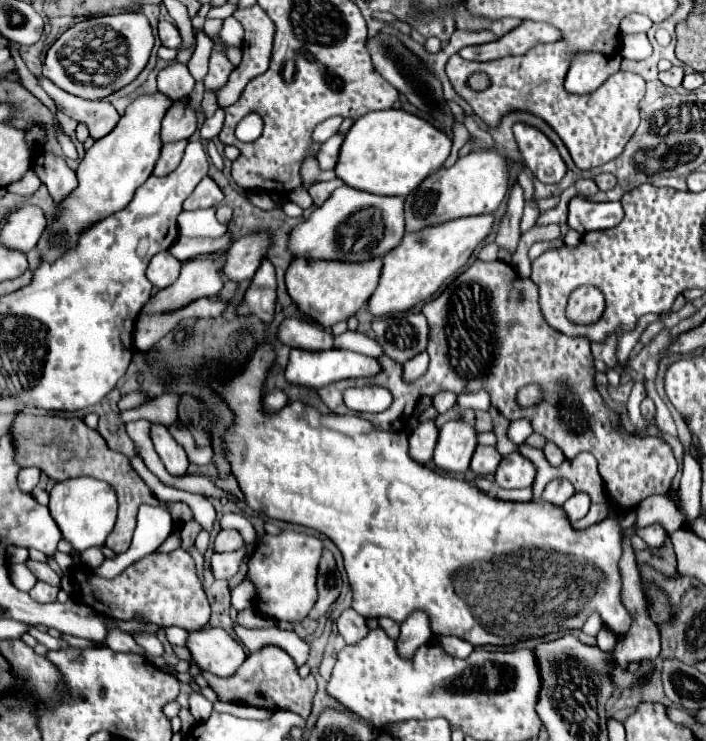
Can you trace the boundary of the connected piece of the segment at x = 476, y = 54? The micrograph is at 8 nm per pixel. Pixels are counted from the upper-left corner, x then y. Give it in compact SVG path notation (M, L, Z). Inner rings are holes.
M523 21L519 27L513 31L505 33L503 37L483 43L483 45L469 45L459 51L459 55L467 61L491 61L499 59L505 55L521 55L527 53L531 47L539 43L549 43L557 41L561 35L555 27L547 23L533 23L533 21Z

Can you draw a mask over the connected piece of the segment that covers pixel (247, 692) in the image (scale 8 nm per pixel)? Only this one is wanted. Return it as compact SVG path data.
M263 647L255 653L251 653L233 677L223 679L223 677L211 675L211 673L203 673L203 677L207 679L209 687L217 693L219 701L223 701L223 703L243 703L243 705L251 705L251 707L269 709L269 711L287 709L305 719L311 713L311 701L317 691L315 677L313 675L309 675L305 679L299 677L297 665L293 663L293 659L279 647Z

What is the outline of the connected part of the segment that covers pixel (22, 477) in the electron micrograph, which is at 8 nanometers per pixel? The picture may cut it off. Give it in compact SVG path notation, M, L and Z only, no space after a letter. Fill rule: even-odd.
M35 467L21 469L21 471L19 471L19 477L17 477L17 479L19 479L19 487L21 487L23 491L31 493L33 487L39 483L39 475L41 475L41 471L35 469Z

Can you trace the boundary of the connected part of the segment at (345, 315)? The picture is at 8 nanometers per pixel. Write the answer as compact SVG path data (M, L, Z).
M293 259L285 283L287 293L293 303L305 313L309 319L329 329L339 321L347 321L353 317L371 297L377 287L381 271L381 259L367 263L341 263L341 261L311 261L311 259Z

